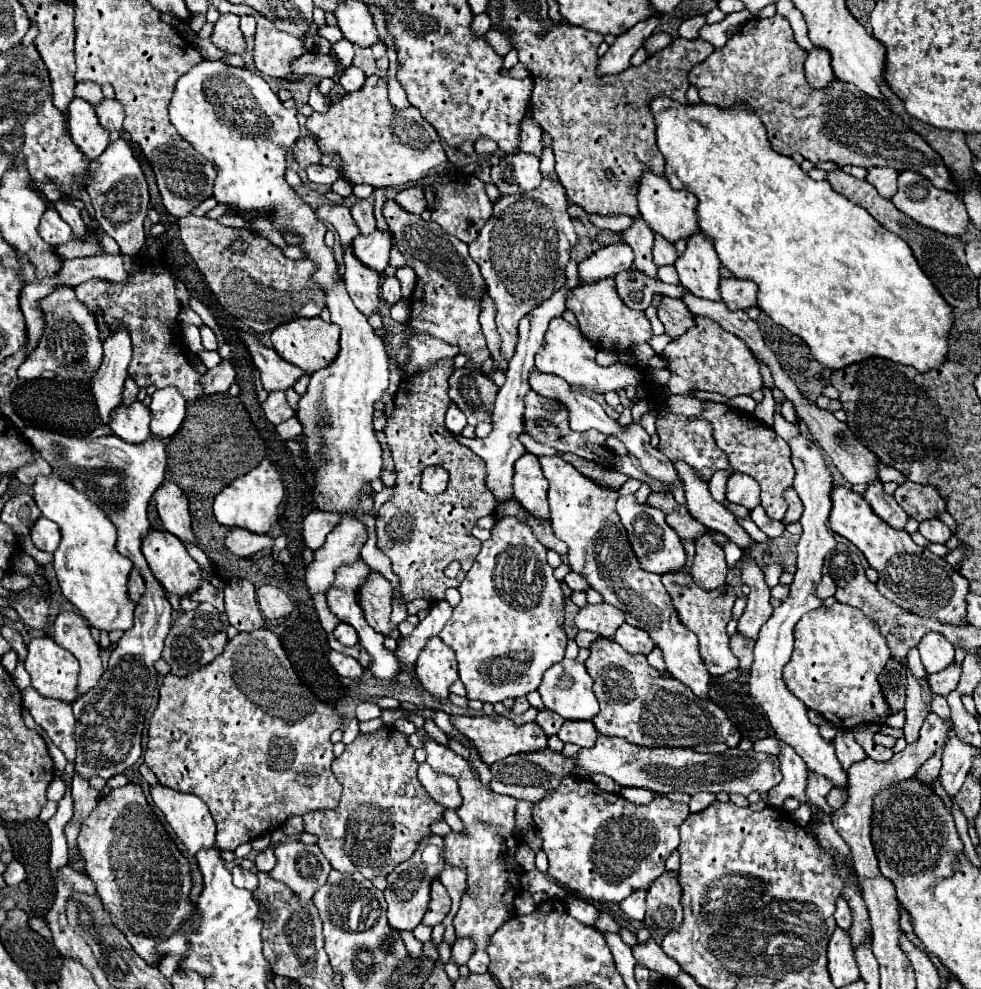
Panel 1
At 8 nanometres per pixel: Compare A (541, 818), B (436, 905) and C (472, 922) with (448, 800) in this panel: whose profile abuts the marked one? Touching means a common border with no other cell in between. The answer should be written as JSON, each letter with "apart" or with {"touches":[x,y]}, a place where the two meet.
{"A":"apart","B":"apart","C":{"touches":[450,778]}}

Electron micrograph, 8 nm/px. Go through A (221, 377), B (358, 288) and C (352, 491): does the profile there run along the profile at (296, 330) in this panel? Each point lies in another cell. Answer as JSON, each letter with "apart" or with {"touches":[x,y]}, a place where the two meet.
{"A":"apart","B":"apart","C":{"touches":[338,347]}}

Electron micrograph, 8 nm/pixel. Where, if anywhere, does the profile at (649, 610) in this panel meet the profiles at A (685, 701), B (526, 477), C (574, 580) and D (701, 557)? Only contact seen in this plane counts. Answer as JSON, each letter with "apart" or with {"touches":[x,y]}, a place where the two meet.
{"A":{"touches":[686,686]},"B":{"touches":[547,488]},"C":{"touches":[581,577]},"D":"apart"}

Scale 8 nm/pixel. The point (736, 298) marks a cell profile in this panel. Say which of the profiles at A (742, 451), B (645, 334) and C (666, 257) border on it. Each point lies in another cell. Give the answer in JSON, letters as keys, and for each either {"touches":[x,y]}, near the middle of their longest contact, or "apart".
{"A":"apart","B":"apart","C":"apart"}

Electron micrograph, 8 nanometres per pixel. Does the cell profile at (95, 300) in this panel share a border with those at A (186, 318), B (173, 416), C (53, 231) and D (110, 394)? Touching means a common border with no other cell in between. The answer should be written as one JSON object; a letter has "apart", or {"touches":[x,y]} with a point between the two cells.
{"A":{"touches":[177,318]},"B":{"touches":[177,389]},"C":"apart","D":{"touches":[131,342]}}

